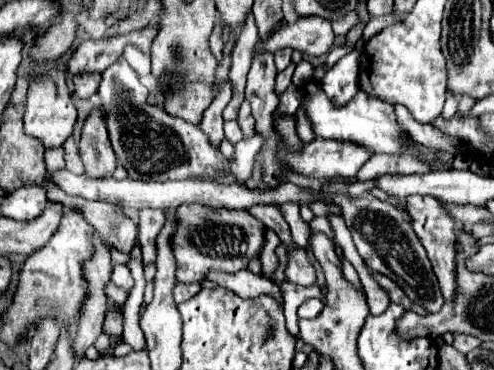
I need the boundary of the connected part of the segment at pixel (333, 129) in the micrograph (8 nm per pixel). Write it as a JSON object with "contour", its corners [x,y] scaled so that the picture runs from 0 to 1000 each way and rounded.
{"contour":[[[644,219],[619,224],[615,246],[619,246],[619,257],[615,257],[611,289],[619,295],[619,311],[628,311],[632,349],[640,365],[648,365],[656,376],[721,386],[721,392],[749,403],[753,414],[789,414],[789,419],[826,414],[838,430],[850,430],[846,403],[854,392],[834,381],[830,365],[810,343],[794,284],[785,284],[777,273],[749,273],[749,262],[741,262],[733,246],[725,246],[725,257],[704,284],[696,284],[692,295],[676,295],[676,284],[668,284],[668,273],[660,273],[660,257],[652,257]]]}

